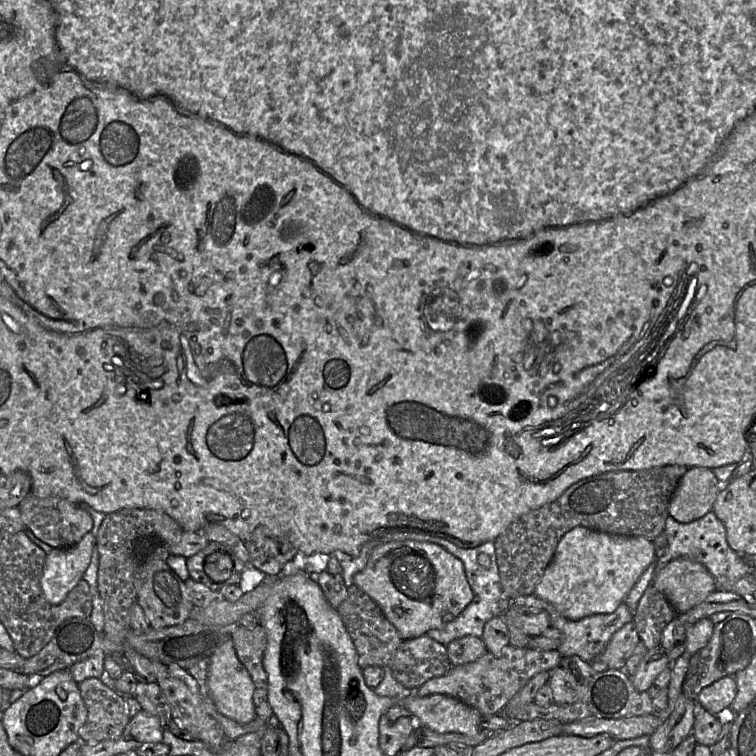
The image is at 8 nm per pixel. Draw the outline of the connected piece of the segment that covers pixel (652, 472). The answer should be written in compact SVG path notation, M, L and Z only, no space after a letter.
M665 465L646 470L601 473L572 484L555 501L517 518L494 539L504 595L512 598L533 594L560 539L577 526L655 540L664 531L670 499L688 469L682 465Z

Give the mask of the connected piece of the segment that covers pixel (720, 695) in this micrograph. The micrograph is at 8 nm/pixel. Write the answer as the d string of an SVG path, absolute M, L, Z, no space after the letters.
M725 676L703 688L697 697L699 707L715 714L722 715L730 711L737 692L733 676Z

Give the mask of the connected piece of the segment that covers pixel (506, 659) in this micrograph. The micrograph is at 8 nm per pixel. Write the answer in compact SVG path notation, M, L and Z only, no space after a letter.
M507 645L500 656L486 652L473 662L454 666L444 676L426 681L414 693L420 697L441 694L458 699L477 710L481 715L498 715L508 702L540 672L550 672L562 659L557 650L544 651L532 648L517 648Z

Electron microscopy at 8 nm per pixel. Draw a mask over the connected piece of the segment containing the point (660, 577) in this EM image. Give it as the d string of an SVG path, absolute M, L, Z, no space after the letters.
M677 558L667 563L654 577L652 585L661 592L678 614L705 602L716 591L715 579L707 568L689 558Z

